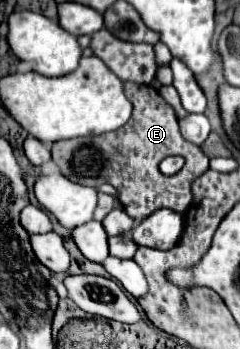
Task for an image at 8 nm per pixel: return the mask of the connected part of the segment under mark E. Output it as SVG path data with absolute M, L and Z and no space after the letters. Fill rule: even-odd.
M123 83L123 89L133 105L129 123L125 123L125 127L119 127L117 133L57 141L51 147L53 161L73 183L99 187L101 181L113 185L119 193L119 201L125 213L129 213L129 217L133 217L137 223L163 207L185 213L191 205L191 183L209 169L209 159L201 151L201 147L181 137L173 107L159 95L153 85ZM167 155L185 157L183 169L173 177L167 177L159 171L159 163Z

